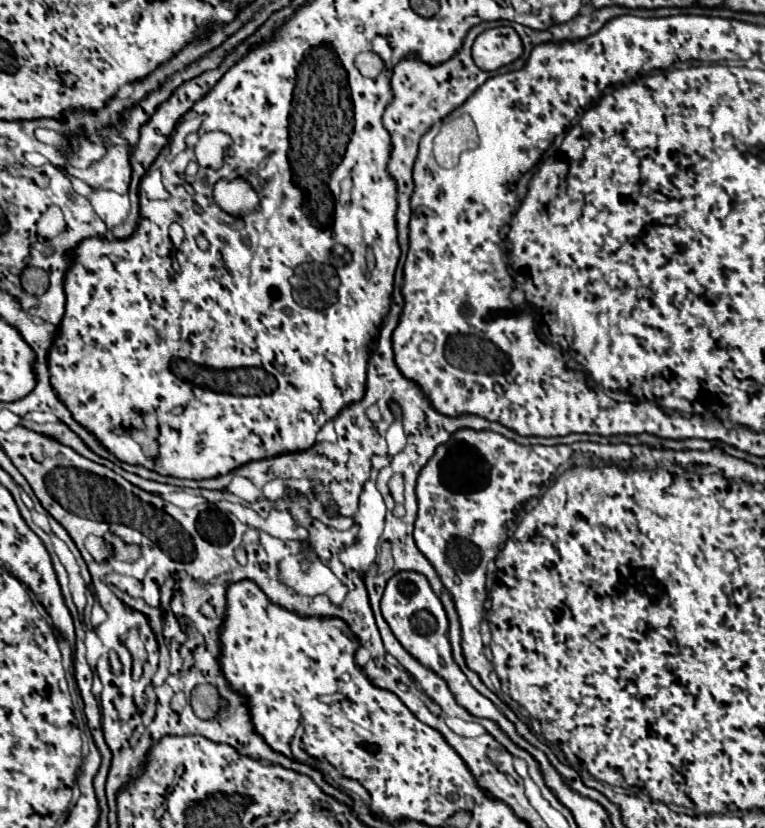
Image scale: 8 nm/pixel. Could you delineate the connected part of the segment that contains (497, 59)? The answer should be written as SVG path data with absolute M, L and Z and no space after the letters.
M490 28L472 46L472 58L482 70L496 70L522 54L518 34L512 28Z

